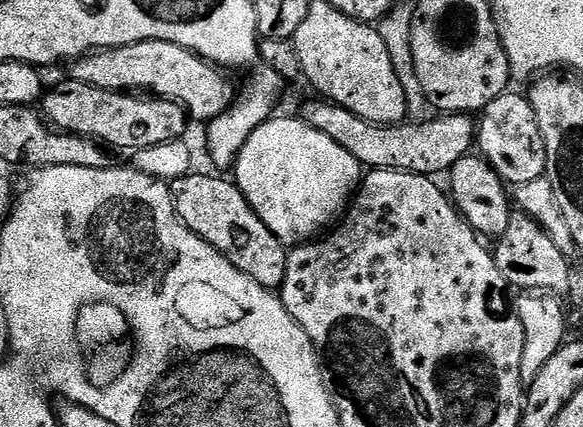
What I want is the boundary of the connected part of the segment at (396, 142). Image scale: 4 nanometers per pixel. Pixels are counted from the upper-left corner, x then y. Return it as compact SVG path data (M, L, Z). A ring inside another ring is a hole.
M327 99L308 101L302 113L303 121L314 131L322 131L326 139L334 139L338 147L350 151L361 166L369 170L393 169L403 173L421 173L432 177L436 173L447 174L458 159L469 156L478 141L478 125L467 113L449 113L421 120L416 125L397 123L394 125L375 125L373 121L362 119L346 107L335 105Z

